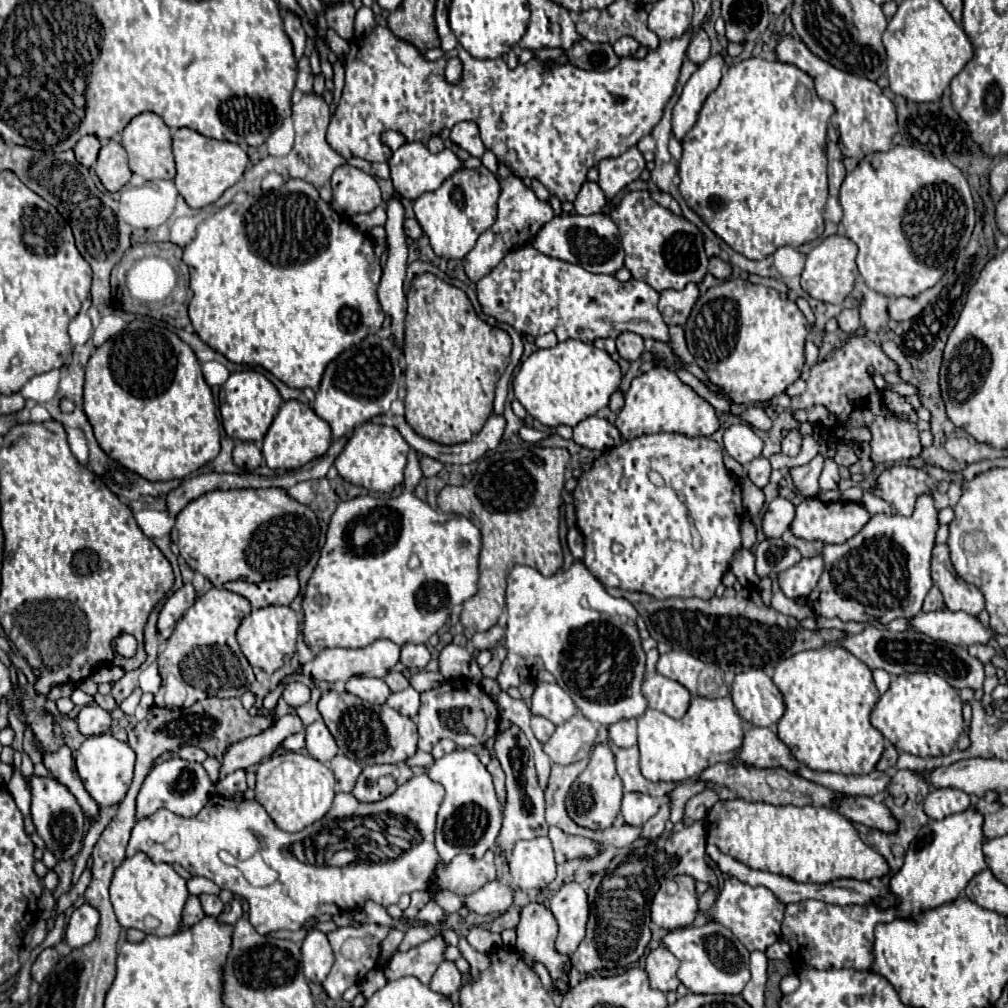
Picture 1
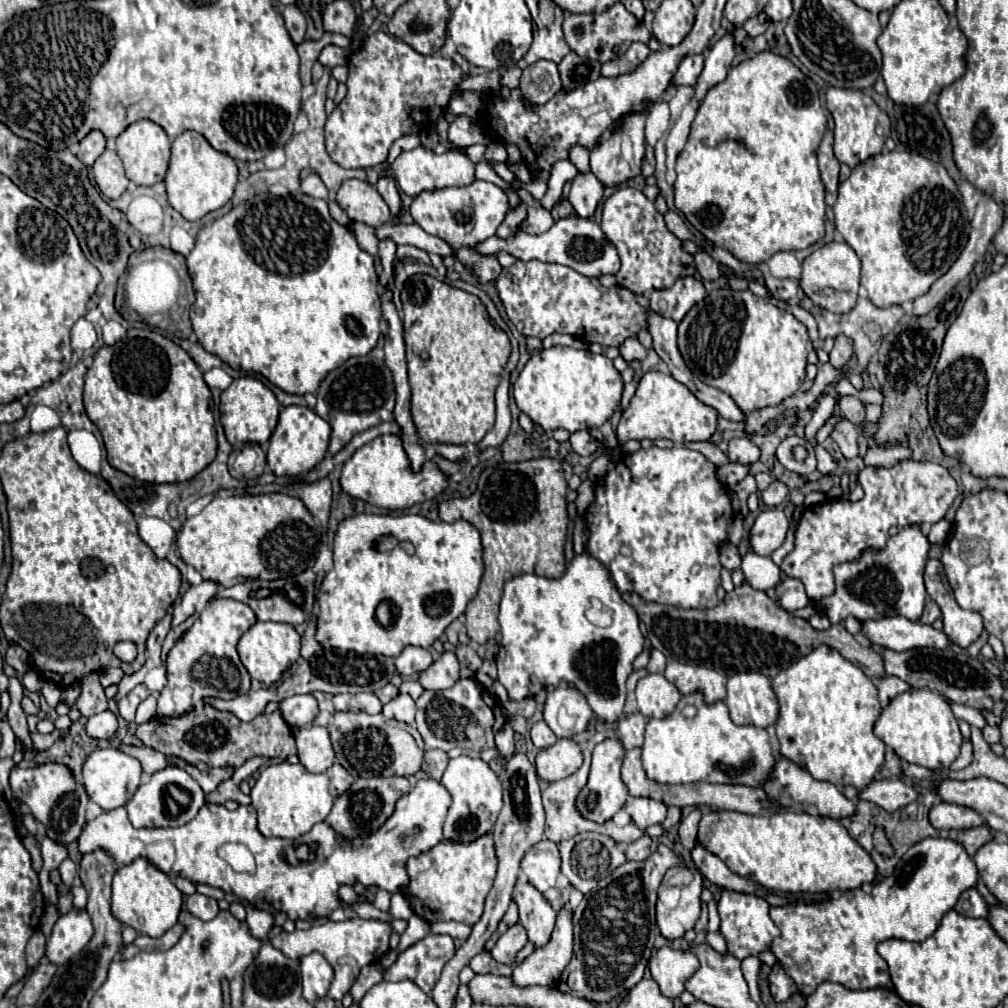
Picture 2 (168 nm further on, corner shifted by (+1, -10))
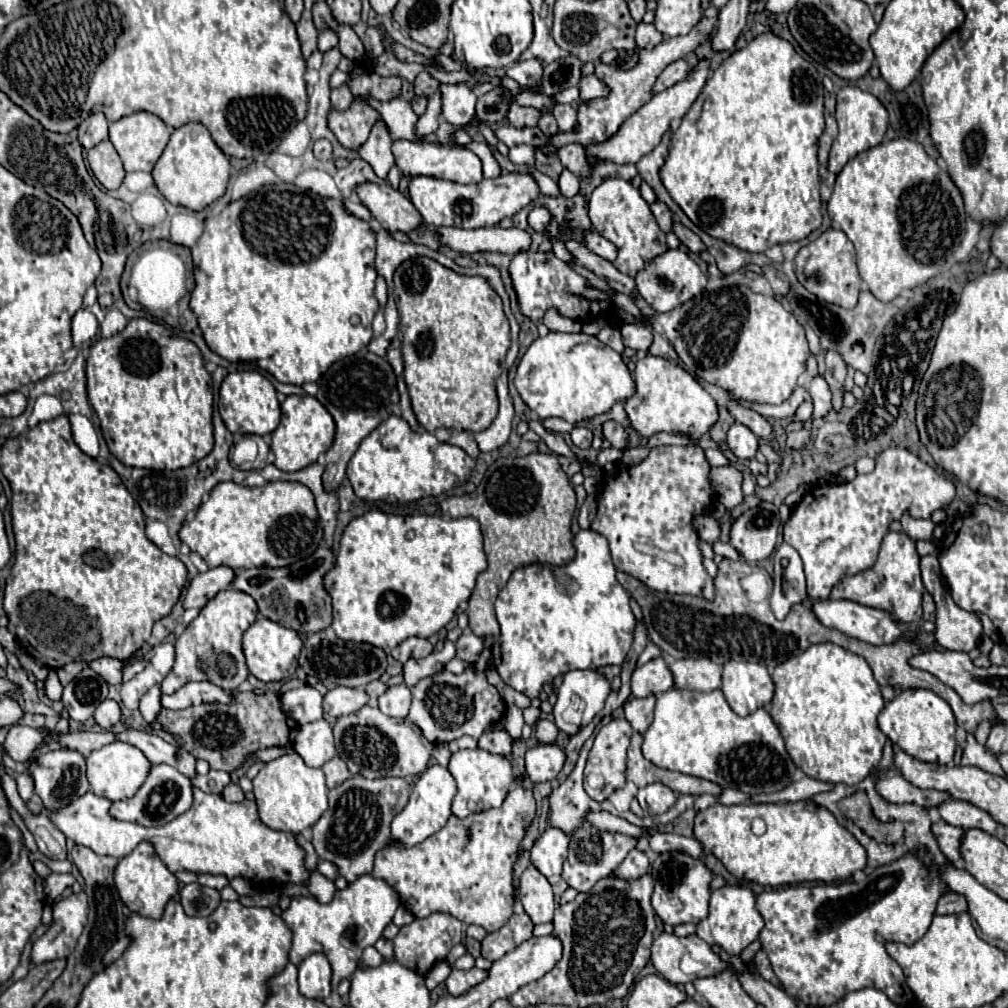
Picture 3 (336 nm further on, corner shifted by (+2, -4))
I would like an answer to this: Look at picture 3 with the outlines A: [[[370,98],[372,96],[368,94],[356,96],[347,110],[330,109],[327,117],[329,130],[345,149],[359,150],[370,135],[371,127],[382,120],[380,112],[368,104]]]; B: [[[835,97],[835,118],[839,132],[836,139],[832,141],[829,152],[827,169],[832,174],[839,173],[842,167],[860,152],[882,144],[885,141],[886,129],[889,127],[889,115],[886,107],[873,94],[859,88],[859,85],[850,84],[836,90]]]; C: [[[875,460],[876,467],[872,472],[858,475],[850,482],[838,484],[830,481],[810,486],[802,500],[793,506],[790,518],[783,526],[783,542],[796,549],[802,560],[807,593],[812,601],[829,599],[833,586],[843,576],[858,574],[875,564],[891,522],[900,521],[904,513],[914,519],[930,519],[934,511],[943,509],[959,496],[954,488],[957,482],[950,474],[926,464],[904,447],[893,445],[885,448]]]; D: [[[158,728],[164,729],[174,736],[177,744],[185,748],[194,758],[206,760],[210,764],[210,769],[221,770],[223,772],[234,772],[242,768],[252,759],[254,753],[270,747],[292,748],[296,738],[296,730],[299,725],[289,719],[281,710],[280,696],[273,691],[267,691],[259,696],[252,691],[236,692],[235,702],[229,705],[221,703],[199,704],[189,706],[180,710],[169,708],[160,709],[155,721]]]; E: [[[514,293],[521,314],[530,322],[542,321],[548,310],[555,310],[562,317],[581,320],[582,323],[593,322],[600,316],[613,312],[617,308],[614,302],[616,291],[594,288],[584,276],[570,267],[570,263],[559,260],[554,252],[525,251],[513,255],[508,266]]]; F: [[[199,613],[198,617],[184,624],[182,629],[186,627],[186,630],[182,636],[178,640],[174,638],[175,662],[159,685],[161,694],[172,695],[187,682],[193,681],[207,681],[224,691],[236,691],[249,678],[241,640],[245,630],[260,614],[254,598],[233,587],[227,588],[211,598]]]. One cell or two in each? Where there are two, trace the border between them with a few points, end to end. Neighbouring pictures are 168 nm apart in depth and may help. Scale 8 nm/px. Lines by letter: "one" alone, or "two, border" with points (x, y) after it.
A: one
B: one
C: one
D: one
E: one
F: one

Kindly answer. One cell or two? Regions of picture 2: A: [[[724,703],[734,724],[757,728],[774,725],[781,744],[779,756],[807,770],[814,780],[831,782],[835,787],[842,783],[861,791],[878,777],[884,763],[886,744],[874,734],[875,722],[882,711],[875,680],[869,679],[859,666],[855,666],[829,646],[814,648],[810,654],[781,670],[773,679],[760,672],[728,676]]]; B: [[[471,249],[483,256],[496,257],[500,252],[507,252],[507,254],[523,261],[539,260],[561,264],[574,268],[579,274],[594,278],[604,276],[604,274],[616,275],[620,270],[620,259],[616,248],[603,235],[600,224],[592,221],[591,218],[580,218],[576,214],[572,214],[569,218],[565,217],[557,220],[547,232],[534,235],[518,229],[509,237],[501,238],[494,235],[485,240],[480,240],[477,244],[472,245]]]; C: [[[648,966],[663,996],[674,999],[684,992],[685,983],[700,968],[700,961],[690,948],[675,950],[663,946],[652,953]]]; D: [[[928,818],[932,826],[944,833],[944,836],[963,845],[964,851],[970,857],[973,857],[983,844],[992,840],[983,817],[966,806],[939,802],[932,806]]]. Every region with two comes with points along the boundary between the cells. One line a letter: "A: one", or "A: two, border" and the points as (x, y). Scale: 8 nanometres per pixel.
A: two, border (771, 679), (771, 687), (778, 705), (778, 714), (774, 725)
B: one
C: one
D: two, border (984, 824), (967, 829), (951, 828), (944, 833)

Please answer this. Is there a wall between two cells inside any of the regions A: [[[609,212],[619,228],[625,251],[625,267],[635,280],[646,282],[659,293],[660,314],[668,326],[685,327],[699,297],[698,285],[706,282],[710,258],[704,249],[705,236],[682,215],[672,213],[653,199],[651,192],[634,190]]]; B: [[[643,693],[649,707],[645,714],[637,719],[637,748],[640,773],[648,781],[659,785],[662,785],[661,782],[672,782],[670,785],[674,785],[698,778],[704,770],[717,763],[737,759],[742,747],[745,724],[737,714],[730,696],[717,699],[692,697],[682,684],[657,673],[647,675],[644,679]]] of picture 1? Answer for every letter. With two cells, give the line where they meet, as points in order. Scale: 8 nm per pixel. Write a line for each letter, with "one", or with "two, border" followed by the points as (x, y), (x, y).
A: two, border (697, 285), (691, 282), (681, 289), (664, 289), (659, 293)
B: two, border (692, 697), (687, 709), (678, 719), (667, 715), (663, 711), (648, 707)

